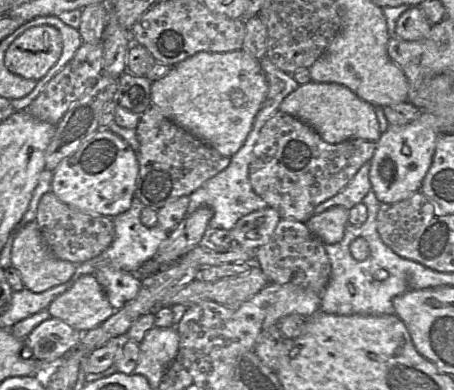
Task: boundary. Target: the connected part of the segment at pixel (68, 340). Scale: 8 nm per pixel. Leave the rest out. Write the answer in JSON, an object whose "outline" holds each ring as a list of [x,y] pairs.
{"outline":[[[51,317],[41,322],[24,338],[24,346],[32,350],[33,357],[31,358],[58,363],[77,347],[83,333],[85,332],[75,330],[61,319]]]}

